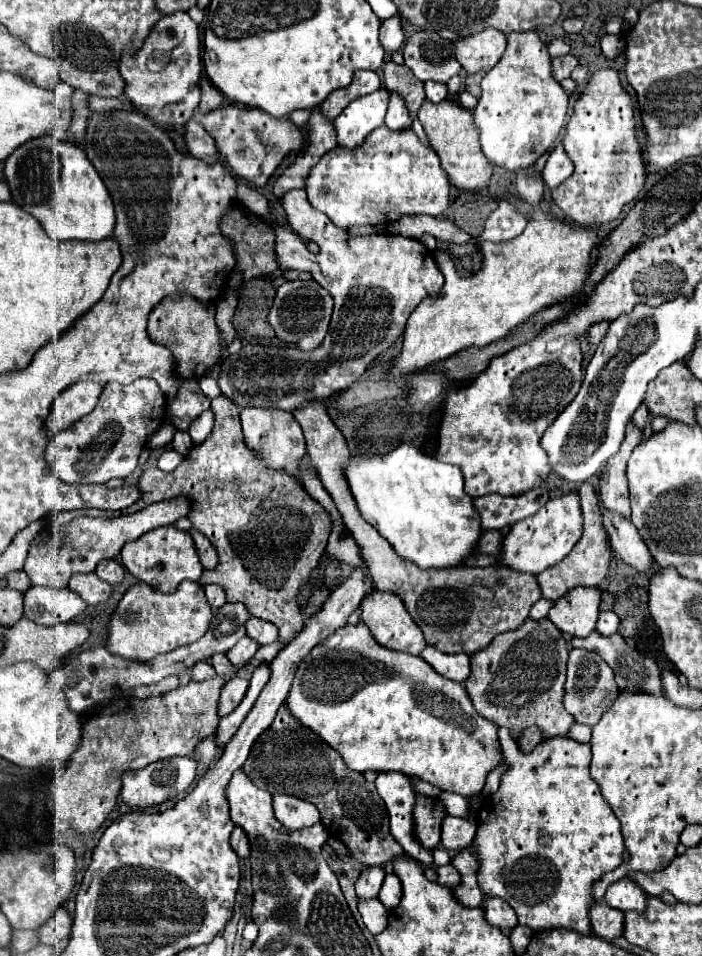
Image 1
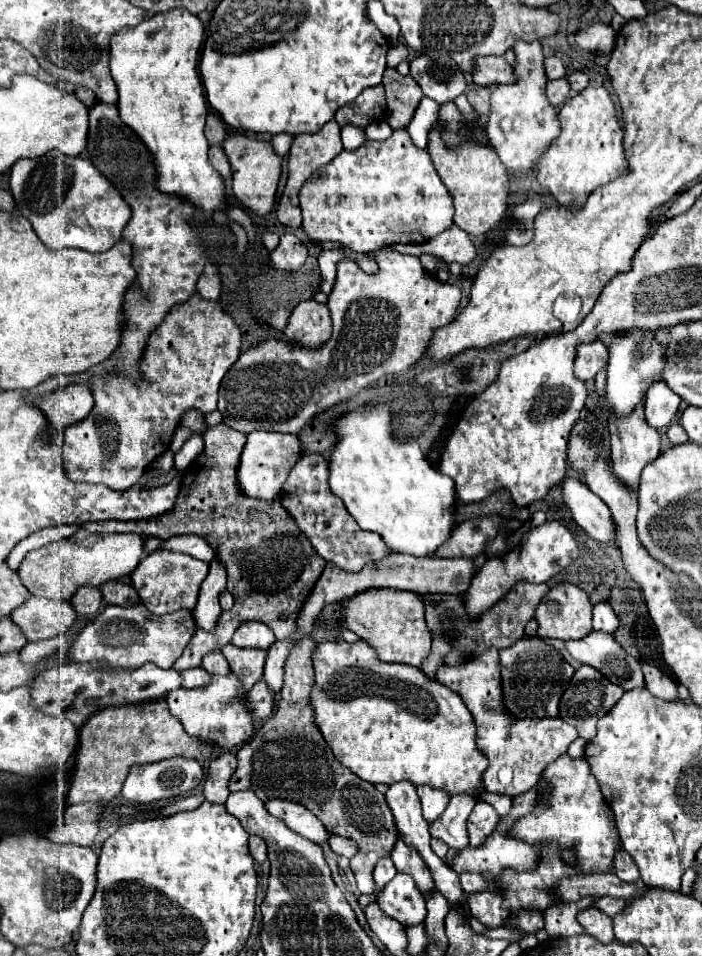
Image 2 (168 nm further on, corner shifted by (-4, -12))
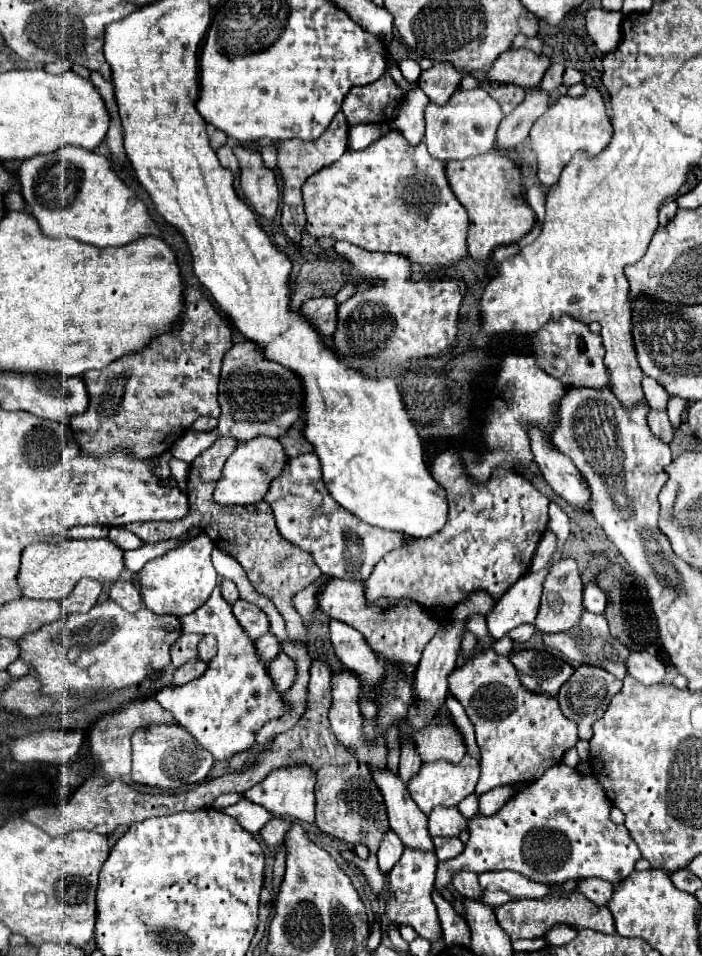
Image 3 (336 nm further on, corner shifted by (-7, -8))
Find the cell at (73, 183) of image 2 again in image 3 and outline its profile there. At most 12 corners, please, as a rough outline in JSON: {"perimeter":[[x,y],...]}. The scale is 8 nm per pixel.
{"perimeter":[[68,144],[18,180],[46,236],[160,234],[112,162]]}

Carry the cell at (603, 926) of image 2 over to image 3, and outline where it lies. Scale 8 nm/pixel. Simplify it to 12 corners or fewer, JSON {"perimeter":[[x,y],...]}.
{"perimeter":[[578,890],[494,908],[510,936],[542,938],[556,924],[614,934],[606,906]]}

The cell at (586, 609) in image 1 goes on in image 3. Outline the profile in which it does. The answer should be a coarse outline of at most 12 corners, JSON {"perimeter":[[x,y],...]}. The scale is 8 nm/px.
{"perimeter":[[572,558],[556,560],[542,586],[540,632],[576,626],[582,580]]}

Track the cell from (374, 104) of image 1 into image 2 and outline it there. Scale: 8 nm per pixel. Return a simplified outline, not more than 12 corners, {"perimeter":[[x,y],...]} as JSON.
{"perimeter":[[343,126],[345,150],[365,144],[365,128]]}

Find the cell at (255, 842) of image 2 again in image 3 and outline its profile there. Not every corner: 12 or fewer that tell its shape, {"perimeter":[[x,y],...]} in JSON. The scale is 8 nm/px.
{"perimeter":[[272,818],[262,830],[268,846],[280,844],[290,830],[290,818]]}

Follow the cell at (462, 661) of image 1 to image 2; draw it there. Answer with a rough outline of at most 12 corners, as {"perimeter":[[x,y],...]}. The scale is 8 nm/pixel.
{"perimeter":[[497,650],[435,680],[457,692],[489,760],[487,792],[515,798],[565,754],[561,718],[501,710]]}

